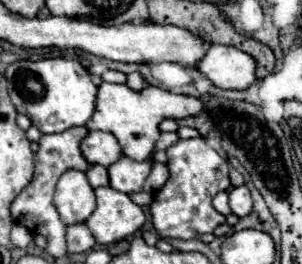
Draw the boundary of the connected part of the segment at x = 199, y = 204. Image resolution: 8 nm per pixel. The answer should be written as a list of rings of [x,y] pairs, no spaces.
[[[190,138],[190,140],[178,140],[174,146],[166,150],[168,154],[168,170],[170,178],[162,186],[162,190],[156,192],[150,212],[152,212],[152,224],[160,238],[198,238],[200,234],[212,232],[216,226],[226,222],[226,216],[222,216],[214,206],[212,198],[220,190],[230,188],[228,178],[228,162],[226,158],[216,152],[204,138]]]

